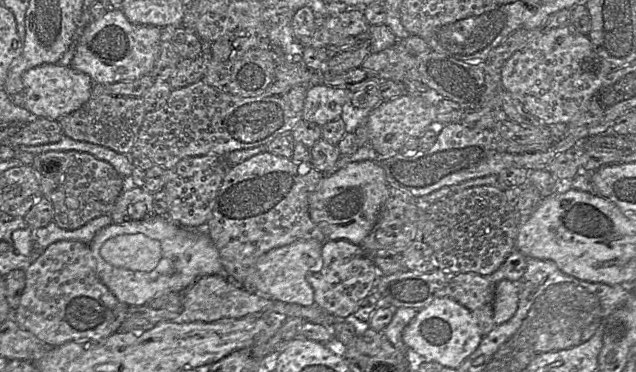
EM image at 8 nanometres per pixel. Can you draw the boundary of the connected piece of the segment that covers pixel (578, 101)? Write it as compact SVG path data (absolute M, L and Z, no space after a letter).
M570 24L551 29L516 51L503 65L500 74L503 88L519 100L528 113L545 125L552 125L568 124L585 111L592 95L613 70L612 65L596 53L588 35L577 32Z

